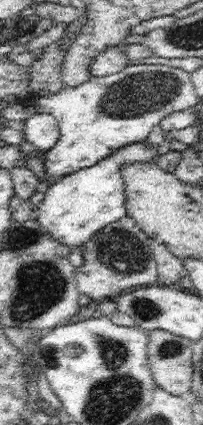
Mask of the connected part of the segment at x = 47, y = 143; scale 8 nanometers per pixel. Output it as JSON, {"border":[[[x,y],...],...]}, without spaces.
{"border":[[[38,113],[30,116],[25,121],[23,135],[26,141],[33,143],[38,150],[46,151],[52,149],[61,137],[58,122],[54,116],[47,113]]]}

